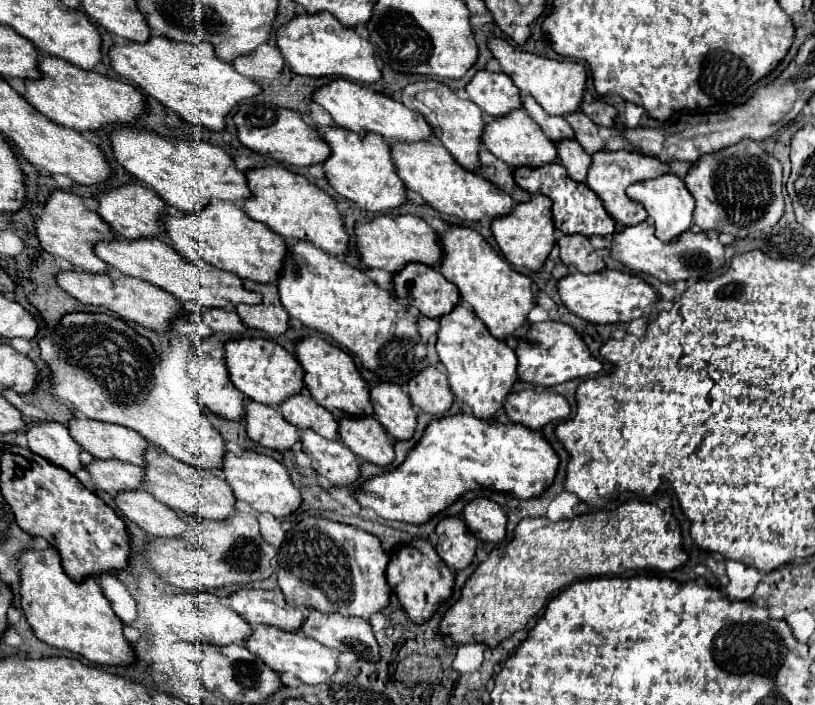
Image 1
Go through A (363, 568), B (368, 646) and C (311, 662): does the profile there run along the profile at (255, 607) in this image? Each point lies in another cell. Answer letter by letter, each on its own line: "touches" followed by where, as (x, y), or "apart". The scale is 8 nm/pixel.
A: touches (289, 603)
B: touches (303, 618)
C: touches (277, 627)

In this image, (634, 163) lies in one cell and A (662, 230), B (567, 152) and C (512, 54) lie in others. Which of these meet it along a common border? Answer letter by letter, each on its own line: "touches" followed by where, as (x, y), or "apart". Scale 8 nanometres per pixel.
A: touches (636, 200)
B: touches (588, 168)
C: apart

